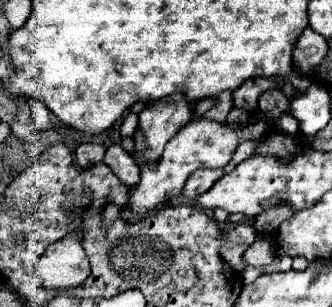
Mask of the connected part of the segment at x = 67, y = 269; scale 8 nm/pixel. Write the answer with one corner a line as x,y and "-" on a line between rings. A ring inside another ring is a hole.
65,235
41,255
35,277
45,289
79,287
89,277
89,259
81,249
81,235

